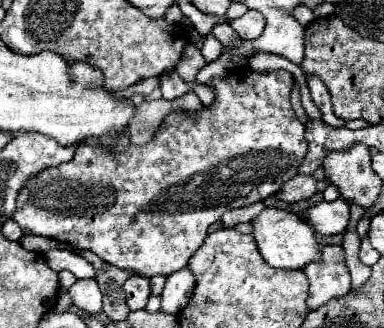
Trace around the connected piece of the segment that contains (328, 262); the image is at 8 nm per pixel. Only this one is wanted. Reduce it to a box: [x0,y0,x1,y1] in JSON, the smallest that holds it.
[304,245,350,311]

